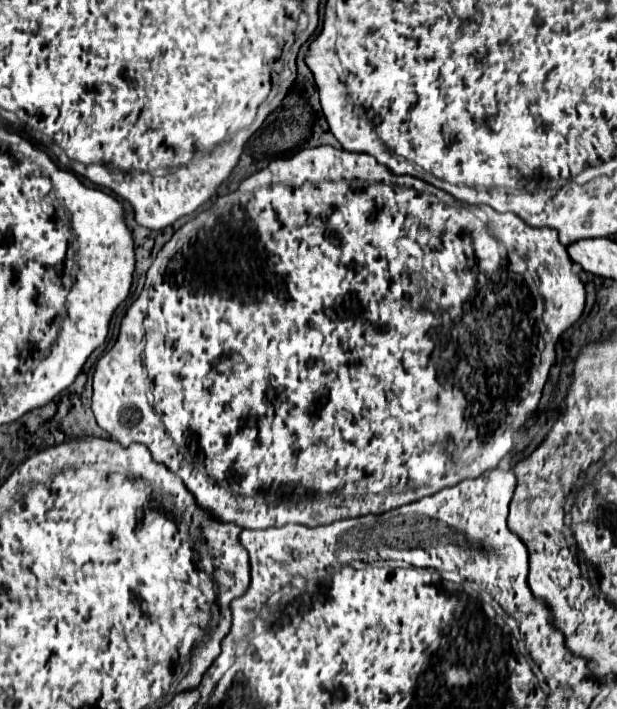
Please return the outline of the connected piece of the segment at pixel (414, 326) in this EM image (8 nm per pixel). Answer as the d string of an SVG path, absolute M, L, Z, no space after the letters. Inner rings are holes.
M322 145L322 147L314 147L314 149L302 149L298 153L294 153L288 159L276 159L270 161L268 167L256 171L254 175L246 177L240 187L228 195L218 197L210 209L200 211L200 217L188 221L186 225L182 225L172 239L160 249L158 257L154 259L152 267L148 269L146 275L146 315L144 315L144 291L140 293L140 297L132 303L132 307L126 311L122 325L120 325L120 335L116 345L104 355L100 357L100 361L96 363L96 371L94 371L94 395L92 395L92 411L94 417L98 421L98 425L102 429L106 429L118 443L122 443L124 447L130 443L142 443L150 449L154 461L164 463L174 475L178 475L182 479L182 483L186 485L186 489L196 497L196 503L202 509L210 509L220 521L224 523L236 523L244 529L266 529L266 527L282 527L286 523L300 523L300 525L308 525L308 527L316 527L316 525L326 525L338 519L348 519L348 517L362 517L368 513L384 513L388 509L396 509L402 507L406 503L414 503L422 497L434 495L444 487L452 487L456 483L460 483L466 477L478 477L488 469L494 469L504 455L510 451L514 439L518 437L518 433L524 429L528 413L536 411L540 395L542 395L542 387L548 379L550 367L556 363L556 343L558 337L570 329L582 315L584 311L584 299L586 299L586 291L584 285L580 283L578 275L572 273L572 261L566 253L566 247L560 245L558 241L558 231L556 229L534 229L530 225L526 225L518 215L514 213L498 213L494 209L490 209L487 205L470 205L458 201L458 199L448 199L442 197L442 193L438 193L436 189L432 189L432 185L422 183L420 179L414 179L410 175L394 175L392 171L388 171L384 165L376 163L374 157L364 155L364 153L350 153L344 149L336 149L330 145ZM484 287L490 287L490 293L484 293Z

